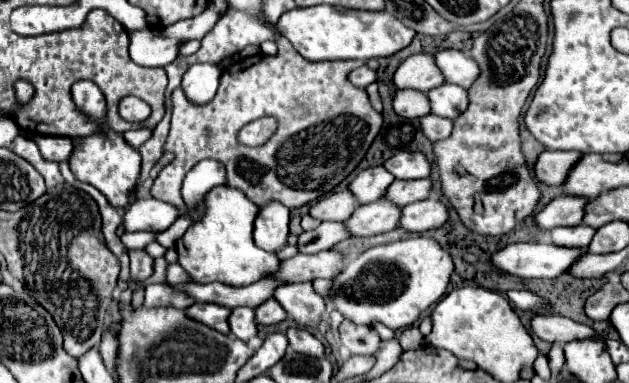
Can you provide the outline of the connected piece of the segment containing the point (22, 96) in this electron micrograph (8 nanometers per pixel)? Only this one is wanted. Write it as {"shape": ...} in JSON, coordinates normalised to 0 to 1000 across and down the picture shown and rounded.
{"shape":[[[29,209],[25,214],[25,266],[29,272],[45,272],[45,261],[54,251],[54,230],[51,219],[45,219],[45,209]]]}

